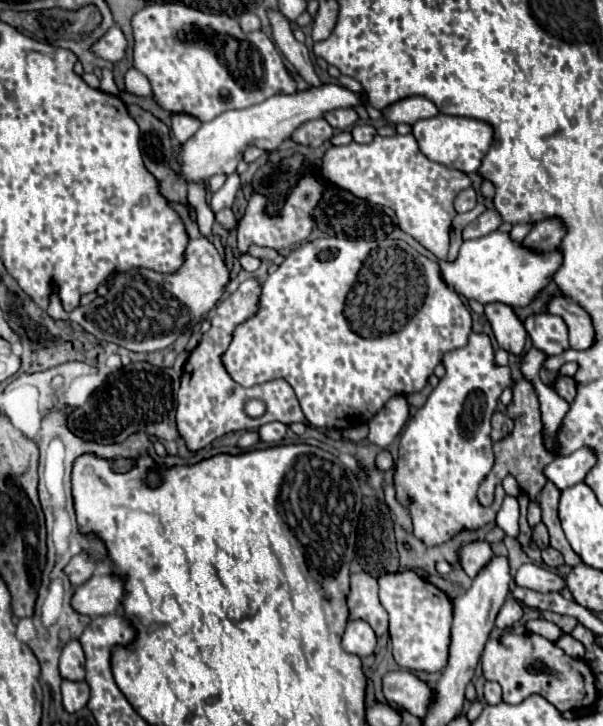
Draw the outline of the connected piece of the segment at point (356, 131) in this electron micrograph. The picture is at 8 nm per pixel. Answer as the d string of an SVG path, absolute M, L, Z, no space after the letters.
M358 124L358 126L354 126L350 130L350 134L352 134L354 142L358 142L358 144L370 144L374 140L374 136L376 136L376 128L370 126L370 124Z

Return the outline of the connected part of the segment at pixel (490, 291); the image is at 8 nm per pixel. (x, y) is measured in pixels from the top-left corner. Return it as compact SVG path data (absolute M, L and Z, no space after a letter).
M492 232L476 240L464 240L454 262L440 262L440 274L448 288L452 288L456 294L462 294L468 300L476 300L480 304L502 302L514 308L530 304L536 292L540 292L546 286L546 282L552 278L560 264L562 254L558 250L540 256L510 240L506 232Z

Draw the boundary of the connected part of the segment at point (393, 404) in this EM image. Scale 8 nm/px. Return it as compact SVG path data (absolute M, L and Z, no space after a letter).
M394 396L386 402L386 406L368 422L370 434L368 440L380 448L386 448L404 428L408 420L408 402L404 396Z

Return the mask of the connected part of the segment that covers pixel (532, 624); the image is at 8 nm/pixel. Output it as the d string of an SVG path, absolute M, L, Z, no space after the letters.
M538 618L538 620L530 620L530 622L526 622L526 630L544 636L544 638L550 640L550 642L554 642L554 640L562 634L560 628L558 628L556 624L552 624L552 622L544 620L544 618Z

